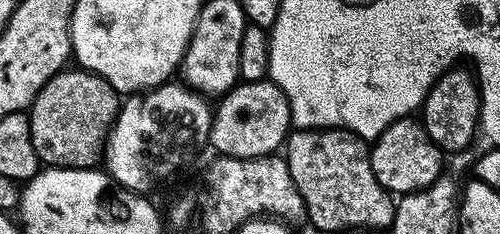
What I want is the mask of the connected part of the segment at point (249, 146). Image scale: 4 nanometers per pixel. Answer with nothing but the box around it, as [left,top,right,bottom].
[209,78,291,159]

